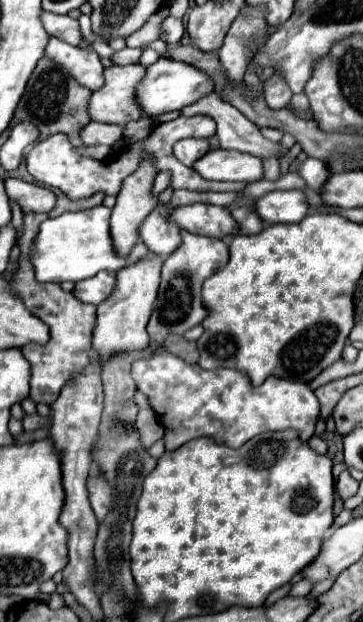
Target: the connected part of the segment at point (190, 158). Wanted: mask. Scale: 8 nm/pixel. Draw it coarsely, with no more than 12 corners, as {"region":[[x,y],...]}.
{"region":[[185,138],[173,148],[175,158],[191,166],[209,150],[209,138]]}

